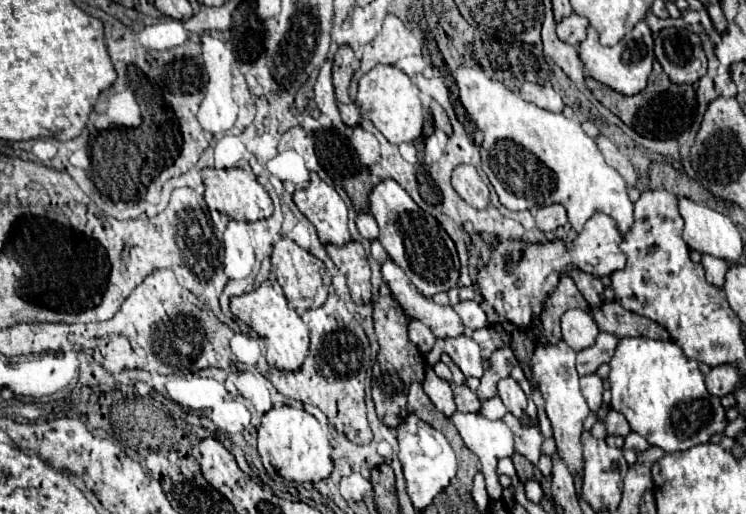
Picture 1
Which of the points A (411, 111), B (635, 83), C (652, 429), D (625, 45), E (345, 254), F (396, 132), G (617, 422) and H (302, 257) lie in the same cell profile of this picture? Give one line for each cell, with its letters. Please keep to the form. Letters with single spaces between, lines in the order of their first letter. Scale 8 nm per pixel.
A F
B D
C
E
G
H

